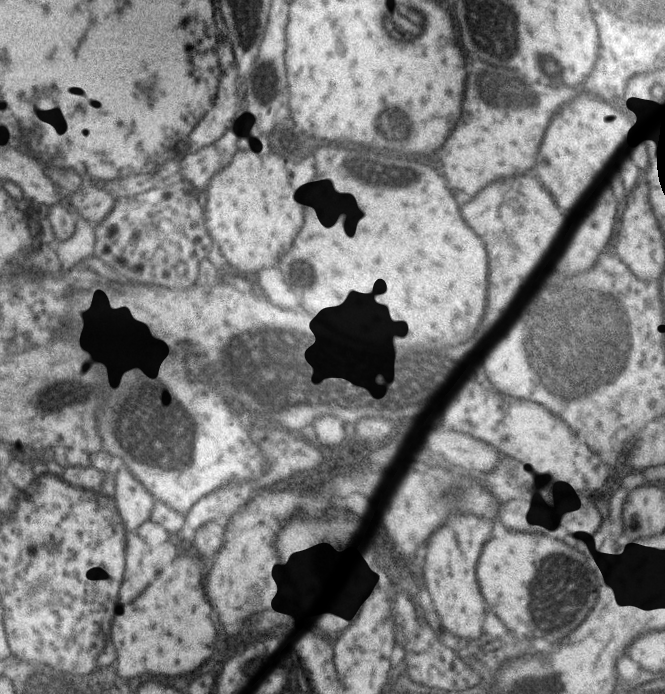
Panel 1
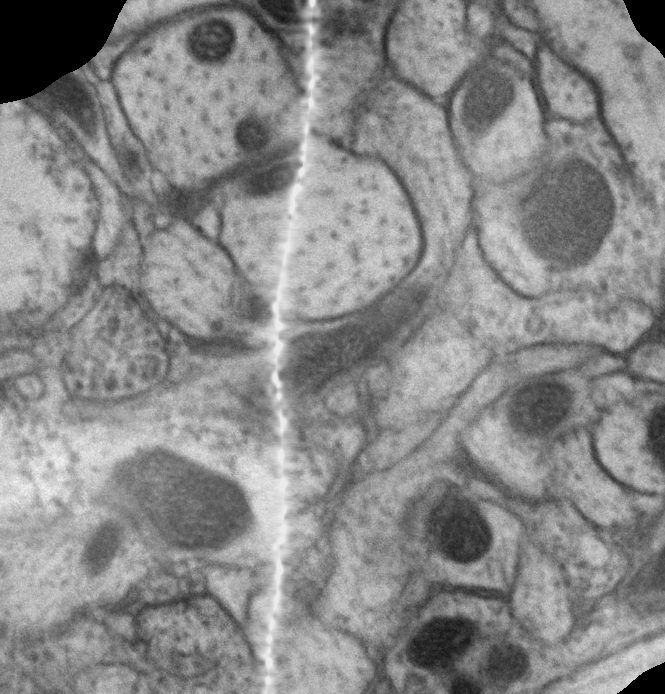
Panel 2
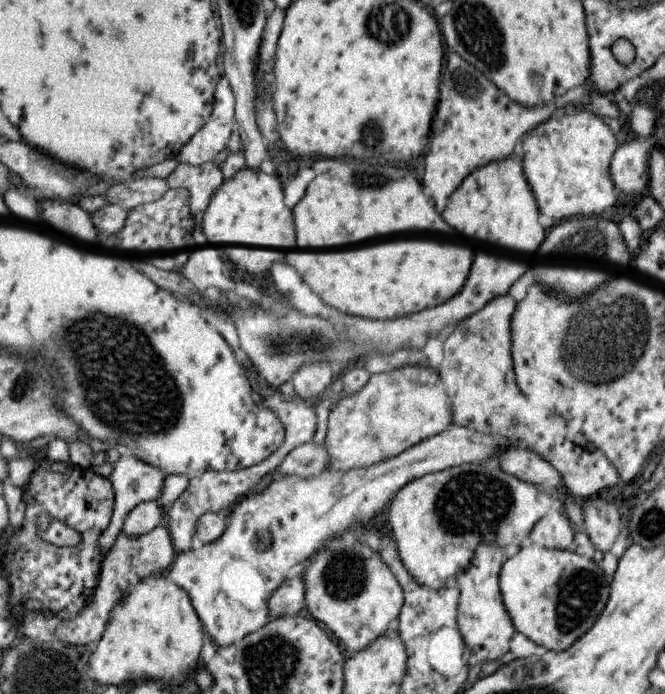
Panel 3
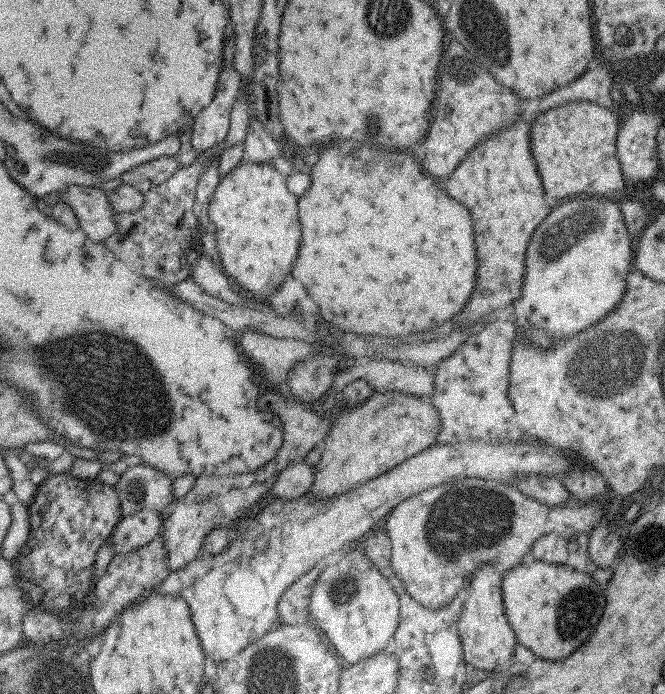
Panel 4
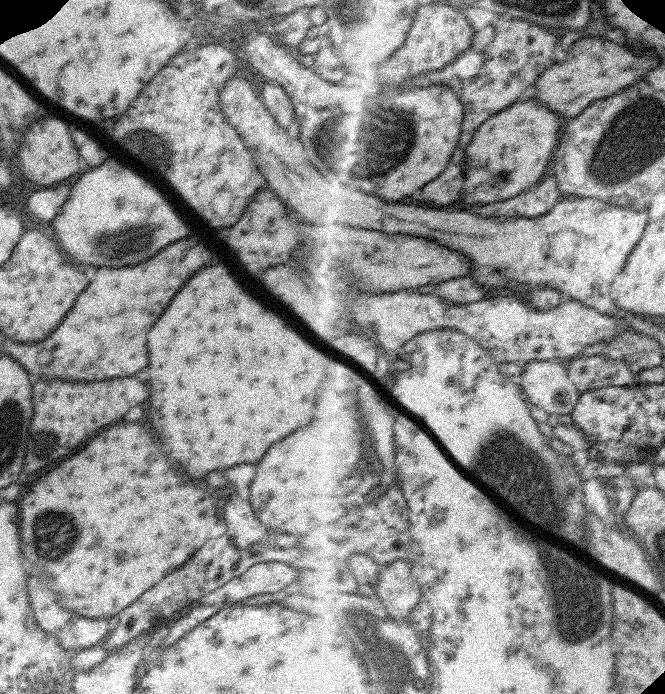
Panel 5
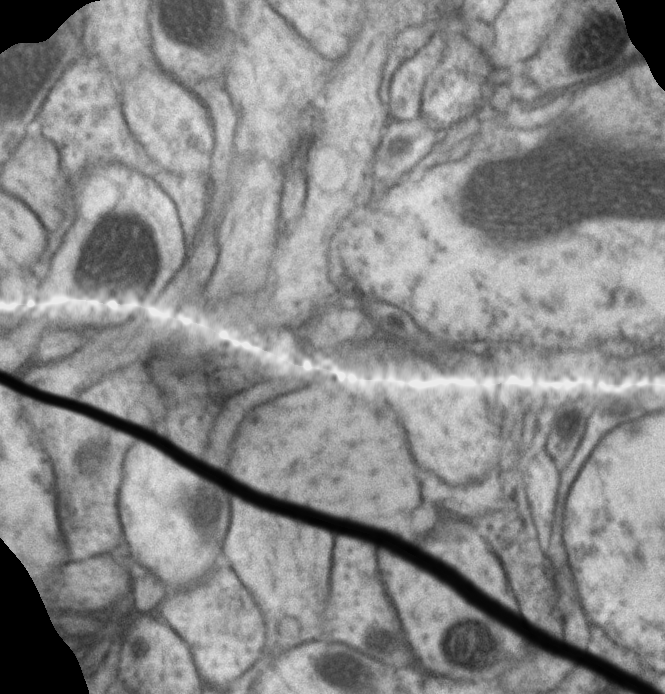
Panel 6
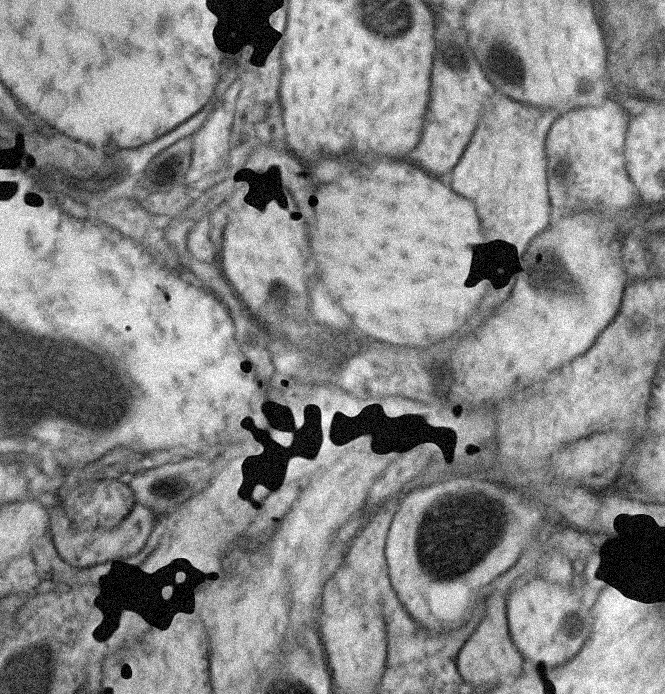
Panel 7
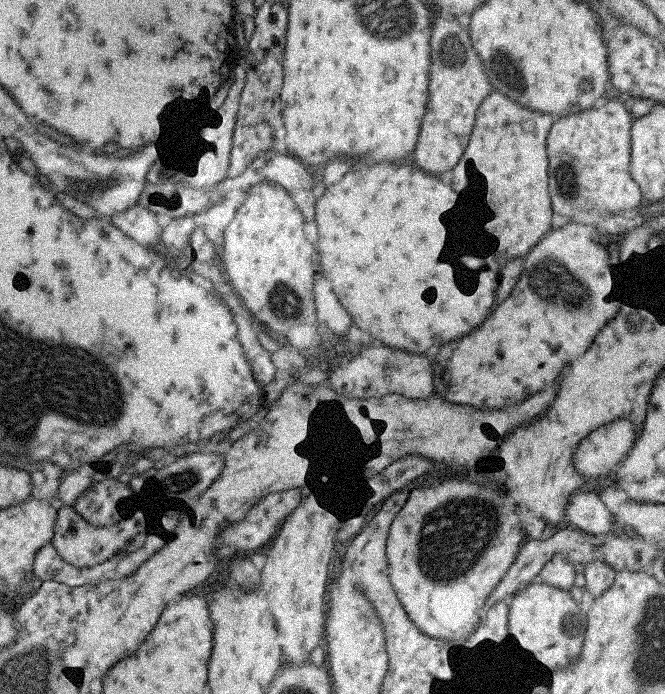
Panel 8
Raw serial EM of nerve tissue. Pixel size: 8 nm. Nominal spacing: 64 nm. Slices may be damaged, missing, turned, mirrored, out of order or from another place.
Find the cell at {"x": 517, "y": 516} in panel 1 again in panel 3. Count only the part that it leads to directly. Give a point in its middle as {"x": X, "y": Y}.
{"x": 554, "y": 531}

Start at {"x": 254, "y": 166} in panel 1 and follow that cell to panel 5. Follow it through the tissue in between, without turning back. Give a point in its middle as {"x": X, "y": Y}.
{"x": 302, "y": 480}

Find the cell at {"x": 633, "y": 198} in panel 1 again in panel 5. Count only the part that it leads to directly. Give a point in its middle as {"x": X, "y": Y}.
{"x": 48, "y": 155}

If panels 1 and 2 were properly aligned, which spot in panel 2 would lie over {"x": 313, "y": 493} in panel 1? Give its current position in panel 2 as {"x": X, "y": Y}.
{"x": 368, "y": 471}

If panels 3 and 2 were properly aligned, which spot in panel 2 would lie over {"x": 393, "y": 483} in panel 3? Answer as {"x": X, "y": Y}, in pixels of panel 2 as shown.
{"x": 460, "y": 435}

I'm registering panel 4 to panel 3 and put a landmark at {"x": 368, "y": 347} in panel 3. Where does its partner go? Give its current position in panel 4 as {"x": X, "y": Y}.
{"x": 366, "y": 364}

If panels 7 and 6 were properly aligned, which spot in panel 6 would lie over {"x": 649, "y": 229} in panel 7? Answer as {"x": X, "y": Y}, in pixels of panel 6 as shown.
{"x": 129, "y": 592}

